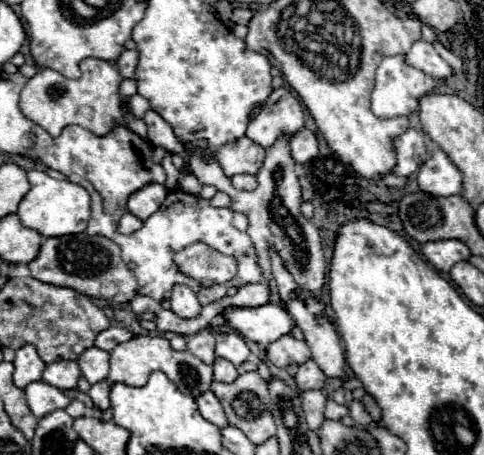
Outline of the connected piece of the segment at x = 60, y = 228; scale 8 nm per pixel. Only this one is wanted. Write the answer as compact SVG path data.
M30 170L28 180L32 184L30 192L22 198L18 216L24 226L40 232L42 236L66 236L66 234L78 234L86 230L88 218L90 218L90 196L88 192L68 180L56 180L48 176L45 171Z

